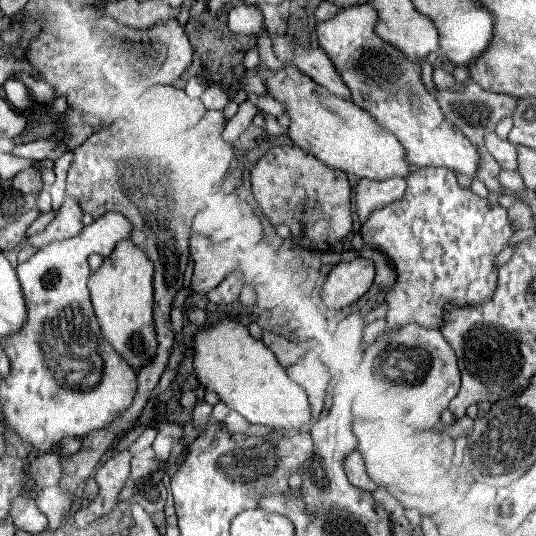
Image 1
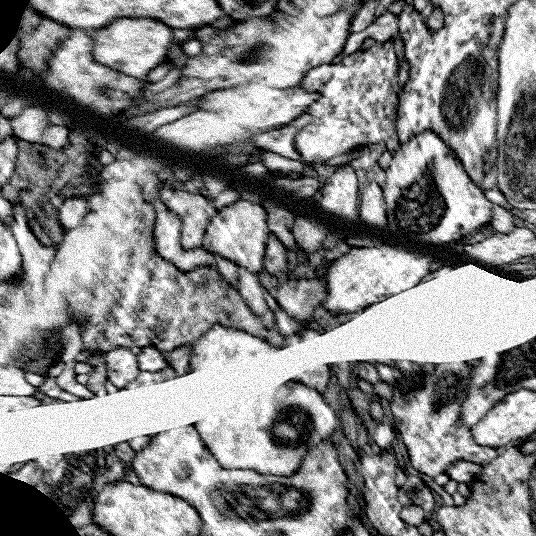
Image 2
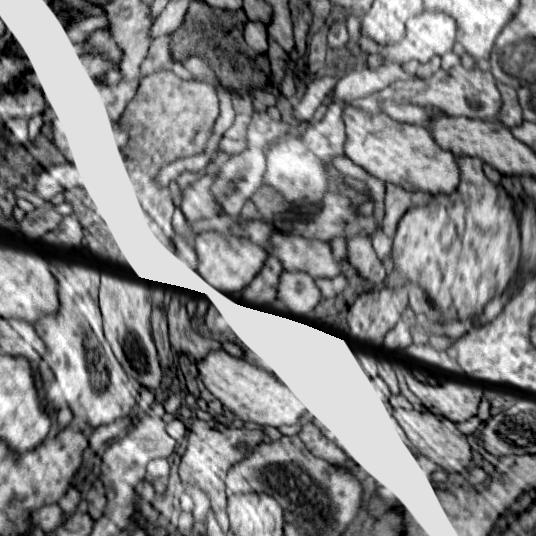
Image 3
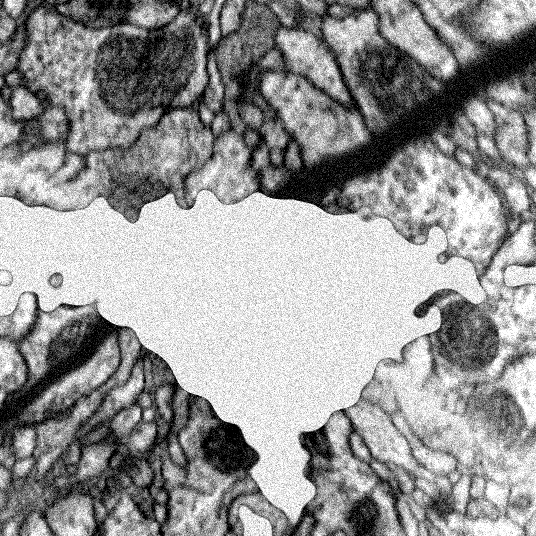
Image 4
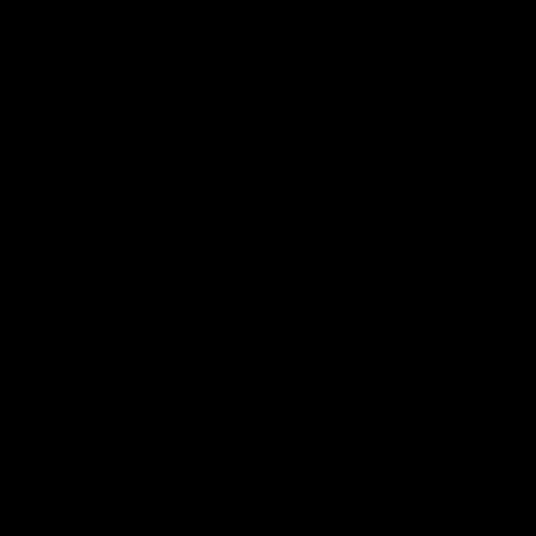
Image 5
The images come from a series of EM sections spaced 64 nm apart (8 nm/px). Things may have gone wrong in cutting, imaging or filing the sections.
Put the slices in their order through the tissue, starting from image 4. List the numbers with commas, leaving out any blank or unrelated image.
4, 1, 2, 3

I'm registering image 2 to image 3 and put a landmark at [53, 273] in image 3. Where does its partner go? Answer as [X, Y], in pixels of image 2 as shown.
[180, 494]

